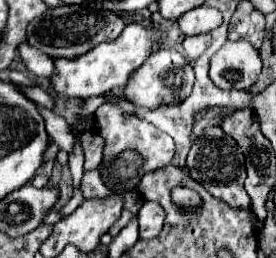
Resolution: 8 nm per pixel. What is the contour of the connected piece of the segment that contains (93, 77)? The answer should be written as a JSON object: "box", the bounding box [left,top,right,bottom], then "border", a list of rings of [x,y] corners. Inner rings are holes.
{"box":[50,24,162,100],"border":[[[128,24],[114,42],[102,42],[78,58],[56,58],[50,84],[58,96],[80,100],[118,90],[118,86],[126,86],[126,78],[130,78],[130,74],[138,70],[142,62],[152,54],[152,42],[156,42],[160,36],[162,32],[148,30],[140,24]]]}

